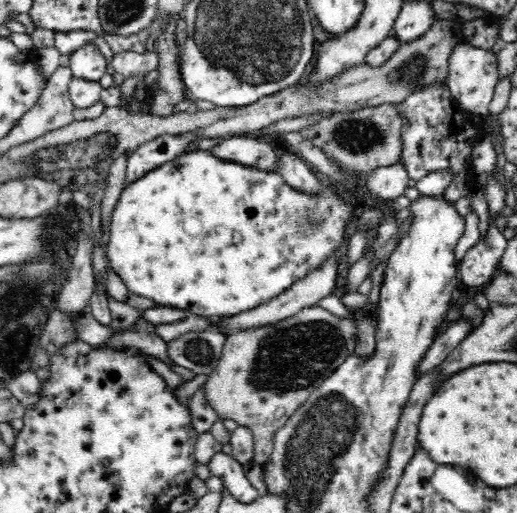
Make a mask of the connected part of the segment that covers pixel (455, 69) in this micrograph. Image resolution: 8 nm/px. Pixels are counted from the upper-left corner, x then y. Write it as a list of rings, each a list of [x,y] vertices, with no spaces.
[[[464,42],[453,50],[451,58],[449,58],[448,88],[465,112],[471,112],[479,117],[488,115],[488,106],[494,95],[496,84],[499,82],[497,67],[496,55],[490,50],[470,47]]]

